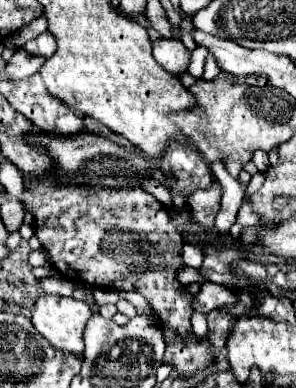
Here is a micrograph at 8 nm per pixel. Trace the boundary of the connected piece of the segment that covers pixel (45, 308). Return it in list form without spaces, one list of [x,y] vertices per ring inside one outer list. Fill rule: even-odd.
[[[46,294],[36,302],[32,324],[58,350],[82,354],[82,334],[90,316],[92,312],[86,302]]]

